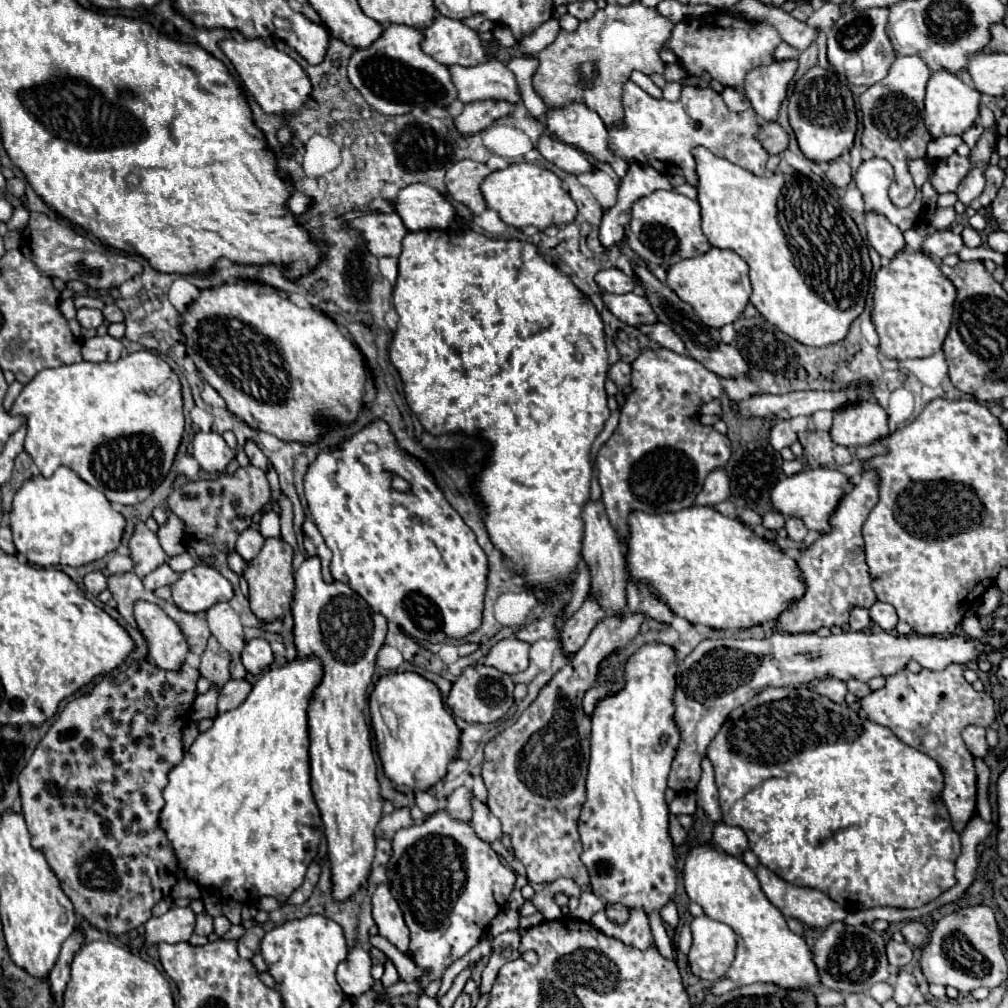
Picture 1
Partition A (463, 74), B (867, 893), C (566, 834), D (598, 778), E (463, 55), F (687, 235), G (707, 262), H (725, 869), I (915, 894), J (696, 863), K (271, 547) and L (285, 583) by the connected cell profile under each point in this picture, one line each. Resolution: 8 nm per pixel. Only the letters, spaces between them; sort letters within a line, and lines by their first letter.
A
B I
C
D
E
F
G
H J
K L

